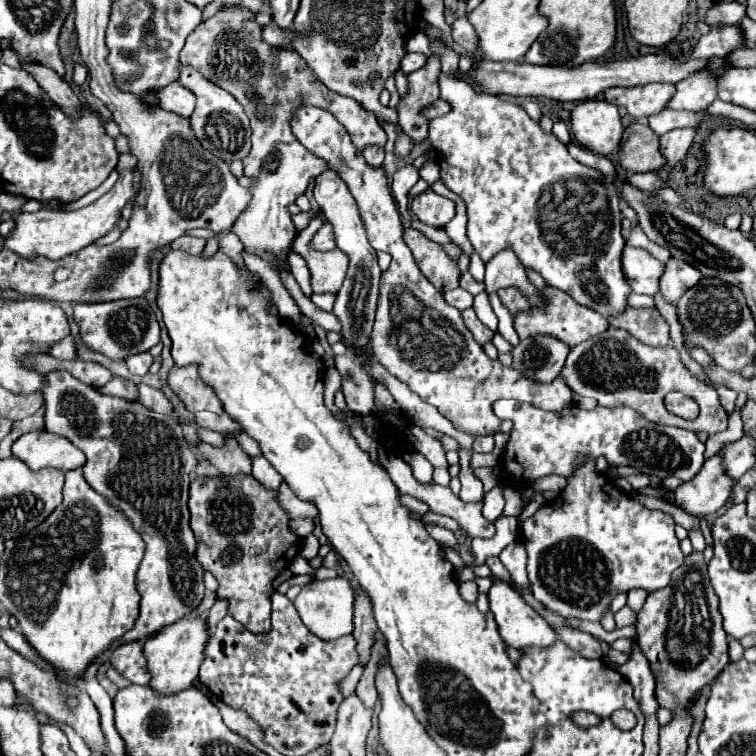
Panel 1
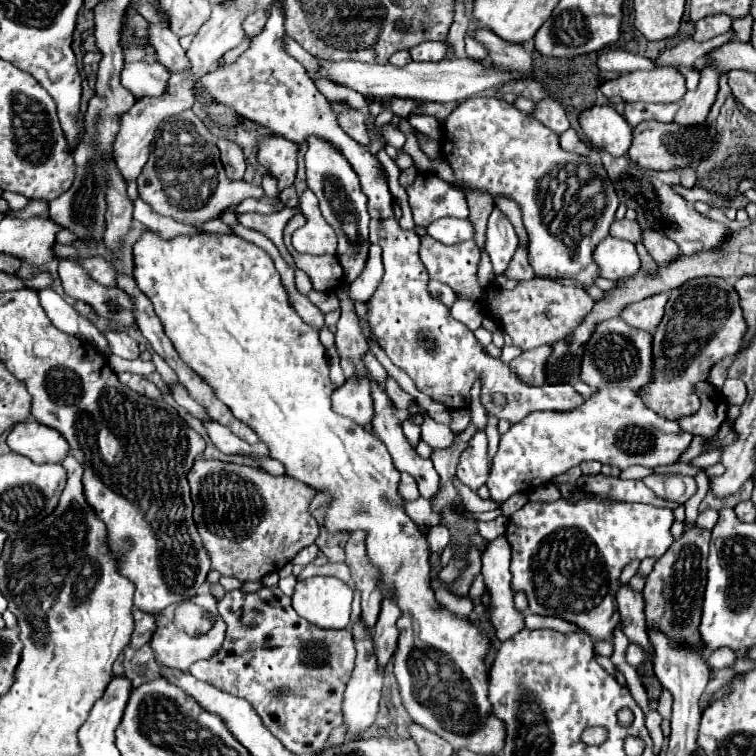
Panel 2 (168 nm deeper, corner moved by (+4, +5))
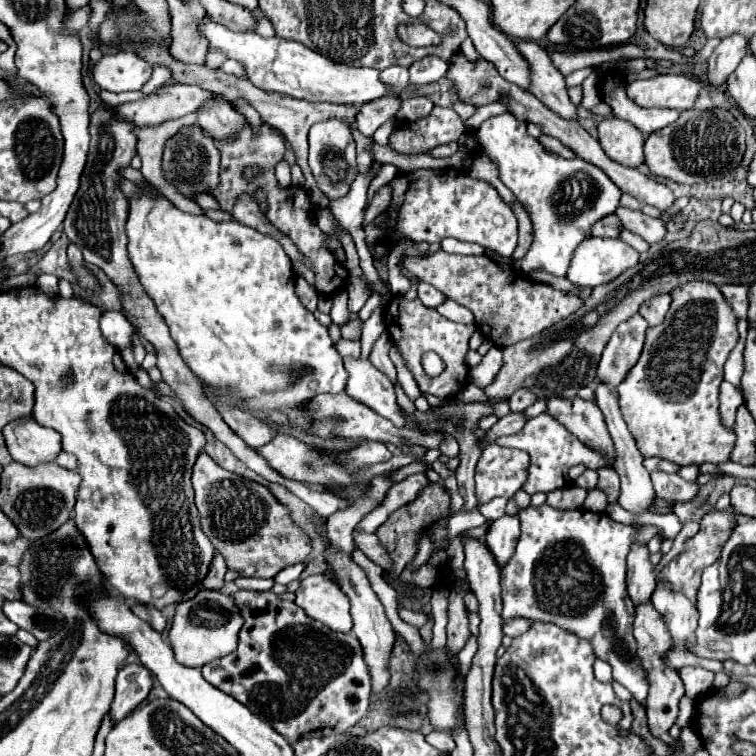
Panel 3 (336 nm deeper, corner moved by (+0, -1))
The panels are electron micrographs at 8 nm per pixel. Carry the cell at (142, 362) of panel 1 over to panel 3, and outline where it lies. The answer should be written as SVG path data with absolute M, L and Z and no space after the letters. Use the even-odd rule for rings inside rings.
M103 312L101 314L101 332L103 336L117 346L119 350L131 344L131 334L135 332L129 320L121 312Z

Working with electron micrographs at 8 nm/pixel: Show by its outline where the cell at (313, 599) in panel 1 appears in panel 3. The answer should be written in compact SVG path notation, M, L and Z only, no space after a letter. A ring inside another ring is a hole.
M325 574L301 580L301 586L295 596L295 604L303 608L305 614L313 620L323 622L331 630L351 632L353 620L349 614L349 600L341 592L339 584Z

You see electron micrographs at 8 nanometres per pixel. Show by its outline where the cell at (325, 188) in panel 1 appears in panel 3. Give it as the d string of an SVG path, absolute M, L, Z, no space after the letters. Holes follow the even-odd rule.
M331 118L327 122L319 122L311 126L309 130L309 168L315 176L319 190L327 198L341 198L349 192L349 186L357 178L355 142L351 134L351 124Z

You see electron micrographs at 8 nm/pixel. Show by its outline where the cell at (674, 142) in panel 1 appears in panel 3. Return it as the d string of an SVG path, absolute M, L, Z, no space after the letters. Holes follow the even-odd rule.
M739 34L721 40L721 44L713 50L713 54L707 60L707 76L711 84L723 84L727 80L727 76L737 68L741 58L747 54L747 44L749 40Z

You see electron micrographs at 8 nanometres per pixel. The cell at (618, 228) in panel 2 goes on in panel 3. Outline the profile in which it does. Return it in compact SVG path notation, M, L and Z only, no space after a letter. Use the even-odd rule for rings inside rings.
M615 214L605 216L603 220L599 220L597 224L591 226L591 236L599 236L599 238L617 238L621 230L621 222Z

